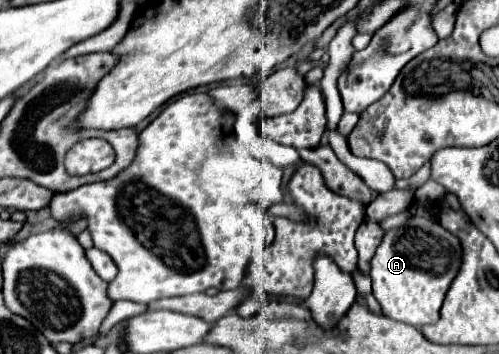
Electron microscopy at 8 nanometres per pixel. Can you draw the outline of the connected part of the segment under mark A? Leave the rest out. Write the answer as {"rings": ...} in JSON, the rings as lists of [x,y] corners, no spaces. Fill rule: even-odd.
{"rings":[[[412,215],[412,219],[404,227],[388,231],[384,235],[384,243],[380,243],[380,247],[376,249],[376,255],[372,259],[372,271],[370,271],[370,277],[374,277],[374,297],[380,303],[384,315],[394,321],[402,321],[402,323],[408,323],[414,327],[436,323],[440,319],[440,309],[442,309],[444,297],[446,297],[454,277],[458,275],[460,265],[462,265],[460,239],[456,235],[452,235],[448,229],[444,229],[440,223],[436,223],[432,219],[428,221],[426,217]]]}

